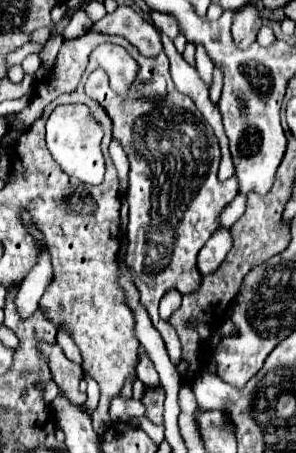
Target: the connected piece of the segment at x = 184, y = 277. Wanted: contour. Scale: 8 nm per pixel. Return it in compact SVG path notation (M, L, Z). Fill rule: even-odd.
M84 34L82 38L74 38L74 40L64 40L60 52L58 52L58 66L54 66L54 74L58 74L58 80L54 78L48 86L38 86L36 90L36 98L30 102L28 106L28 118L30 122L36 120L36 116L40 116L42 108L52 102L58 94L64 92L72 92L76 90L76 84L80 82L80 76L74 76L74 68L86 68L88 56L90 52L104 44L104 42L114 42L124 46L130 56L134 56L134 60L140 66L138 78L136 82L130 86L130 92L126 94L126 98L122 98L120 106L106 106L110 108L110 120L114 122L114 138L118 138L128 154L130 160L130 180L128 180L128 192L126 192L126 202L130 206L130 222L128 222L128 256L126 256L126 264L132 270L134 282L140 290L140 302L142 306L150 312L150 320L154 324L154 328L162 334L162 340L166 344L166 350L170 354L172 364L178 364L180 360L180 340L178 334L174 332L172 326L160 326L160 316L158 316L158 302L164 296L166 290L176 288L182 294L194 292L200 284L200 274L196 270L196 254L200 252L200 248L204 246L204 242L214 234L216 226L218 226L218 216L222 212L222 208L226 204L230 204L230 200L238 194L236 182L220 182L216 172L218 172L218 164L220 164L220 146L218 140L214 136L212 126L204 120L204 116L196 110L194 102L180 94L174 88L172 76L170 76L170 63L166 58L166 54L162 52L156 58L144 58L140 56L140 52L136 50L136 46L132 46L126 38L122 36L102 36L102 34ZM154 160L160 160L160 170L156 168Z

